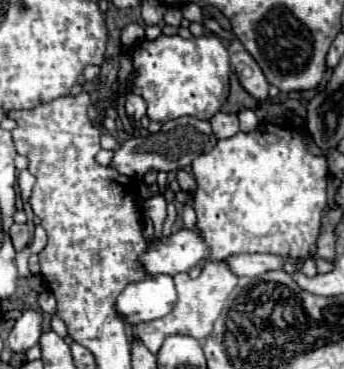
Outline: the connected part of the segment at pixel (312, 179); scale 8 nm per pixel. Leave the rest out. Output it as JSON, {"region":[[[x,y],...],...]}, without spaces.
{"region":[[[292,117],[294,127],[284,129],[278,125],[260,125],[250,133],[236,133],[230,139],[222,139],[208,155],[200,155],[192,163],[192,173],[198,181],[198,191],[194,195],[194,211],[198,217],[198,229],[202,237],[190,229],[180,229],[170,237],[162,237],[160,243],[148,243],[146,251],[138,257],[138,263],[146,275],[172,275],[180,271],[190,271],[200,259],[224,261],[238,253],[272,253],[306,257],[310,247],[316,243],[320,233],[320,217],[326,209],[326,159],[314,157],[306,151],[304,137],[298,133],[302,125],[300,117]]]}

